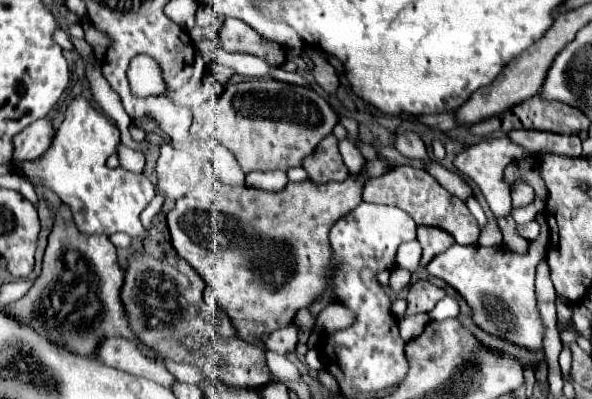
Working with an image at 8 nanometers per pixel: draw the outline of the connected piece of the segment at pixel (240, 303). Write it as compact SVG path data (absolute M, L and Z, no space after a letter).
M377 155L375 159L365 161L359 177L329 183L287 183L287 187L277 193L253 187L231 187L219 181L201 183L195 191L177 199L175 207L167 215L173 247L213 289L221 309L231 317L239 337L265 349L265 345L257 339L261 333L271 333L289 325L301 307L309 307L317 295L331 287L331 275L327 275L327 271L333 269L329 231L343 215L351 213L363 201L363 185L373 177L385 175L391 167L395 167L395 163Z

